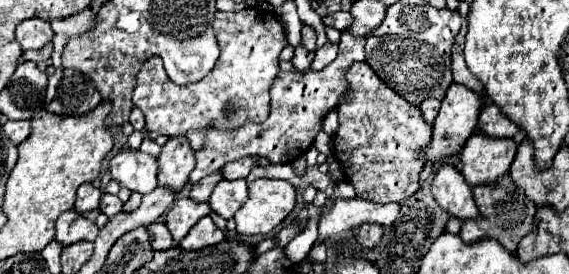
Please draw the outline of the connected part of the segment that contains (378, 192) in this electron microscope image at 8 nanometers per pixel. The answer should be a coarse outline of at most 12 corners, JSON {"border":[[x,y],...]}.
{"border":[[367,63],[347,73],[335,157],[357,197],[419,189],[431,123]]}

